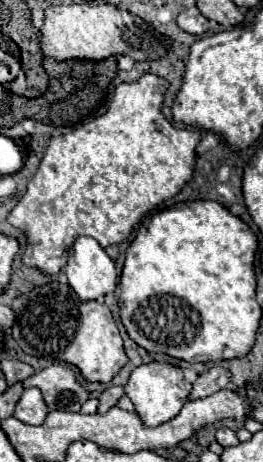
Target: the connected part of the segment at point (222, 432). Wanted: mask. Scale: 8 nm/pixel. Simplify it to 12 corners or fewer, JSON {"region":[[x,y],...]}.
{"region":[[219,428],[215,438],[221,446],[239,444],[231,428]]}

